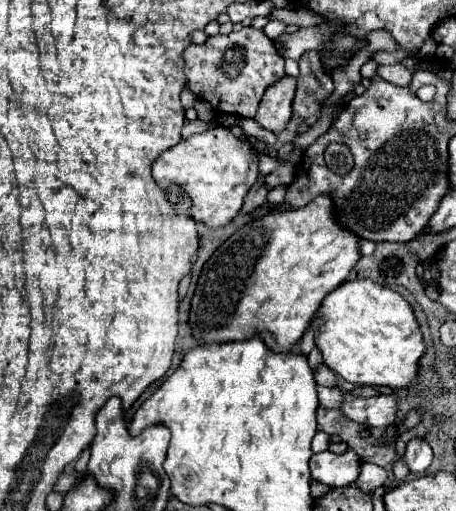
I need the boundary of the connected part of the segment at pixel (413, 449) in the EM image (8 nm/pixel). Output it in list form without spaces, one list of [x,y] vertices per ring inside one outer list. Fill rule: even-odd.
[[[416,437],[406,445],[406,453],[404,453],[402,461],[408,465],[410,473],[422,473],[428,469],[430,461],[432,461],[432,449],[424,439]]]

